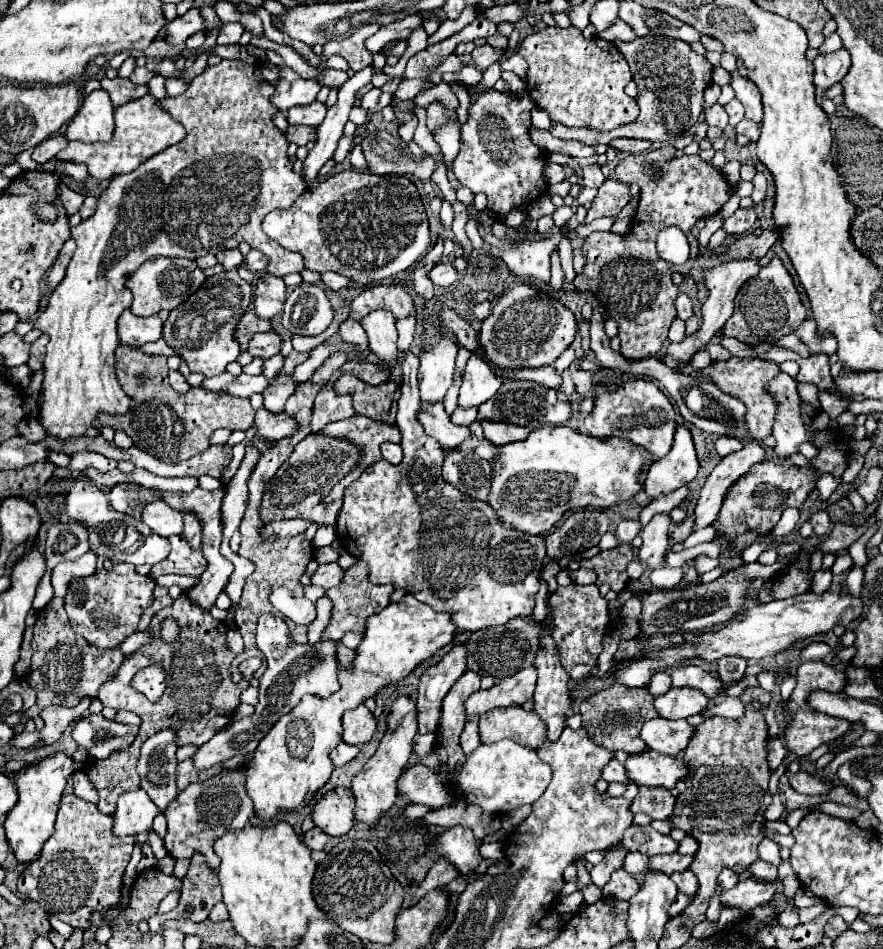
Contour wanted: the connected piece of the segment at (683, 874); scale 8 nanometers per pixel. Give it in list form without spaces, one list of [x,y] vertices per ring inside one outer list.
[[[690,869],[686,871],[680,871],[680,873],[672,873],[670,875],[674,879],[674,883],[678,885],[678,889],[682,893],[688,893],[688,895],[694,895],[698,891],[698,879],[694,877],[694,873]]]

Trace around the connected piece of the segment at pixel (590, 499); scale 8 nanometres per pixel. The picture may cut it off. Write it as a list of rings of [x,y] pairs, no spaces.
[[[564,425],[540,427],[534,429],[526,439],[506,443],[504,447],[500,447],[500,453],[492,465],[494,477],[488,505],[498,513],[498,519],[502,521],[502,525],[506,525],[506,529],[512,527],[528,535],[542,535],[548,533],[548,529],[552,529],[572,509],[584,509],[590,505],[606,509],[632,499],[640,491],[636,477],[646,455],[648,453],[644,449],[624,439],[598,441],[596,437],[582,435]]]

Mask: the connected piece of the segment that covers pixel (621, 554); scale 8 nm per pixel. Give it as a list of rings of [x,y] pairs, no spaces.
[[[622,543],[614,549],[602,551],[600,555],[592,557],[592,559],[582,559],[580,565],[584,569],[592,569],[598,573],[600,583],[606,583],[612,591],[620,593],[626,589],[628,585],[628,577],[626,577],[626,565],[634,559],[634,551],[630,545]]]

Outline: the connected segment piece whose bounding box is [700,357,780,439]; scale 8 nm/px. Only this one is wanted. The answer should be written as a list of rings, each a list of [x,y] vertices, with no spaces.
[[[730,357],[728,361],[716,361],[708,369],[700,371],[702,375],[708,375],[716,381],[718,389],[738,397],[746,405],[746,427],[750,429],[750,439],[764,439],[772,433],[772,423],[774,423],[774,413],[776,413],[776,403],[774,399],[766,393],[766,383],[774,379],[780,369],[774,361],[762,361],[762,359],[740,359],[740,357]]]

